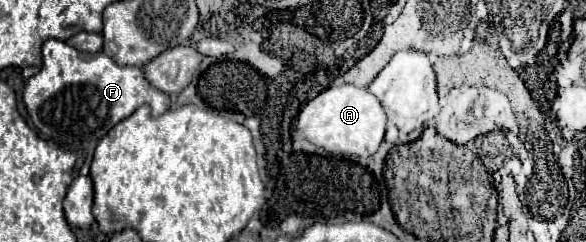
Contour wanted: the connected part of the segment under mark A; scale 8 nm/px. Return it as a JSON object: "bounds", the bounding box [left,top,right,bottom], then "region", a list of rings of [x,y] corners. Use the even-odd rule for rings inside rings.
{"bounds":[292,81,401,181],"region":[[[334,81],[329,86],[329,89],[321,91],[315,99],[311,99],[311,101],[301,109],[301,113],[299,113],[297,118],[296,127],[292,131],[292,148],[295,152],[321,155],[322,157],[341,158],[359,163],[366,169],[369,169],[369,171],[375,175],[375,179],[379,181],[379,175],[383,177],[386,155],[393,145],[385,142],[383,139],[383,137],[385,137],[385,127],[386,130],[391,127],[398,129],[398,139],[401,139],[401,131],[399,131],[399,128],[395,125],[388,124],[387,115],[385,115],[385,111],[383,111],[383,105],[379,103],[379,99],[375,99],[375,95],[371,95],[371,93],[367,91],[367,87],[355,87],[353,83],[335,85]]]}

